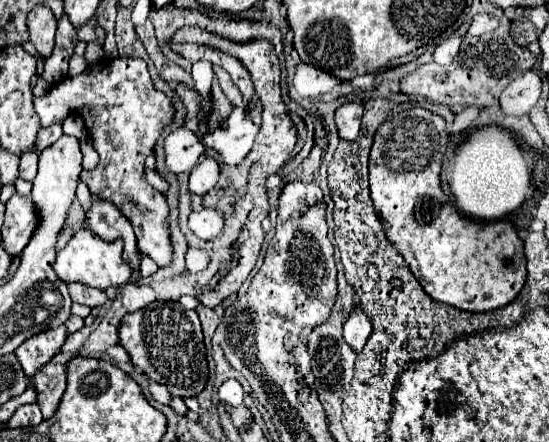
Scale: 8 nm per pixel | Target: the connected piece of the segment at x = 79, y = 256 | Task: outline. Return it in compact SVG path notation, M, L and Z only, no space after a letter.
M82 228L58 252L56 262L54 262L54 272L64 282L82 282L86 286L100 288L100 290L106 290L110 286L116 286L118 288L118 286L126 284L130 280L130 274L132 274L130 272L130 266L122 258L122 248L124 248L122 240L106 242L100 236L94 236L88 228Z

